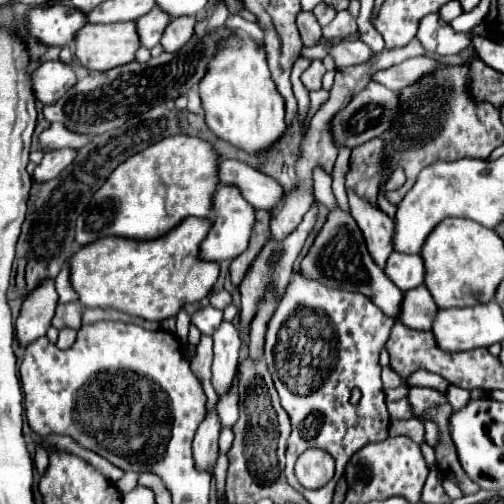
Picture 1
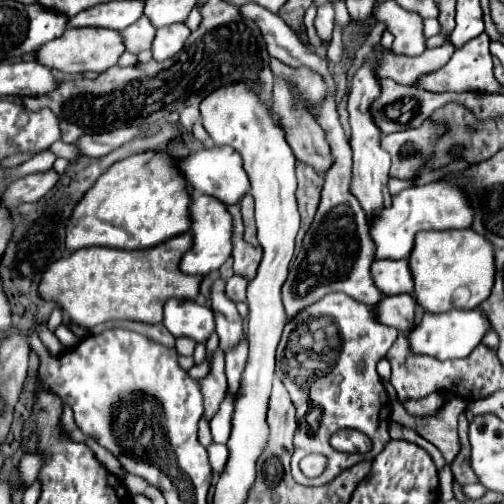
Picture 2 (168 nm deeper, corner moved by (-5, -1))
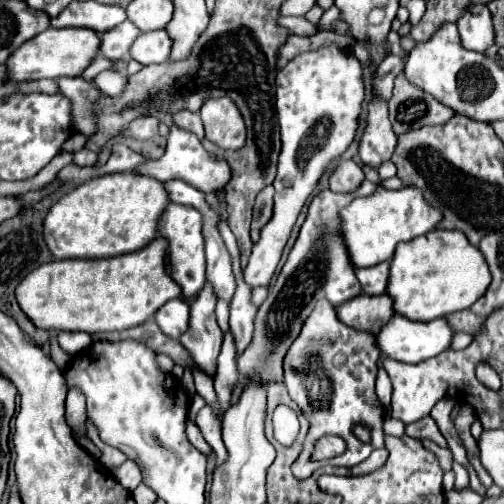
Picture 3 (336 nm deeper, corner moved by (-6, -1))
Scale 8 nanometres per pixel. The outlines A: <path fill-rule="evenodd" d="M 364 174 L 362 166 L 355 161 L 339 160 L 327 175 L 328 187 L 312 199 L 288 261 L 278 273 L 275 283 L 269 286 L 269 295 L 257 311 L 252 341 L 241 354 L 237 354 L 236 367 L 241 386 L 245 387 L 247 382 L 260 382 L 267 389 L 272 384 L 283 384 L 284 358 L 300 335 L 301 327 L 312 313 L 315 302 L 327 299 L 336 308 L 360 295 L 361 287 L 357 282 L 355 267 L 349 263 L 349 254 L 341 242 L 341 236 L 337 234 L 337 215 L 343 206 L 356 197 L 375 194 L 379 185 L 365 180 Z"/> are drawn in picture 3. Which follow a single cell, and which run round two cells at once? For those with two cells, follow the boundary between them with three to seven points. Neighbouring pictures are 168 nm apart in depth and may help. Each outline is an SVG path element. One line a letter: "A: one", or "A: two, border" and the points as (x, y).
A: two, border (364, 179), (350, 192), (335, 192), (328, 188)

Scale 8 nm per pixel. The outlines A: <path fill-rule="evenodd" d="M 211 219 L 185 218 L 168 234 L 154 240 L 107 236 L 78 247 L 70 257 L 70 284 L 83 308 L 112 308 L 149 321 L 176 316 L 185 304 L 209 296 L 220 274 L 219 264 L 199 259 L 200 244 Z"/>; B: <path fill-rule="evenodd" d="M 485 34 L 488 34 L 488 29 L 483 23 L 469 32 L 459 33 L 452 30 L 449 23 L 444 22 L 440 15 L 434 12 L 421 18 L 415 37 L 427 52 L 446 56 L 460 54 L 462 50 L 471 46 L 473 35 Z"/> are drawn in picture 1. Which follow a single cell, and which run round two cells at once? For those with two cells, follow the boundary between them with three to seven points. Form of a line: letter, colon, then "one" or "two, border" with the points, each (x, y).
A: one
B: one

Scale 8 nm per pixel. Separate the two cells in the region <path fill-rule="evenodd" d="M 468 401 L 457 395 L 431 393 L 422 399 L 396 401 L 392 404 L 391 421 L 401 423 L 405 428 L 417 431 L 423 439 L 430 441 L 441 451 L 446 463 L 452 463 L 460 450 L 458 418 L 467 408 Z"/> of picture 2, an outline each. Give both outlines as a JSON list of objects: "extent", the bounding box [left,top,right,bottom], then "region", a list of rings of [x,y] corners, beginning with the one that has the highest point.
[{"extent":[401,392,444,416],"region":[[[439,392],[431,393],[422,399],[402,400],[401,405],[407,409],[408,413],[416,416],[427,416],[436,414],[444,403],[444,395]]]},{"extent":[391,395,468,463],"region":[[[444,395],[444,403],[441,405],[440,410],[436,414],[427,416],[411,415],[407,412],[407,409],[401,405],[401,401],[396,401],[392,404],[391,421],[401,423],[405,428],[411,428],[417,431],[423,439],[430,441],[441,451],[446,463],[452,463],[455,460],[455,456],[460,450],[460,441],[458,438],[458,418],[461,413],[464,413],[467,408],[468,401],[462,399],[457,395]]]}]

